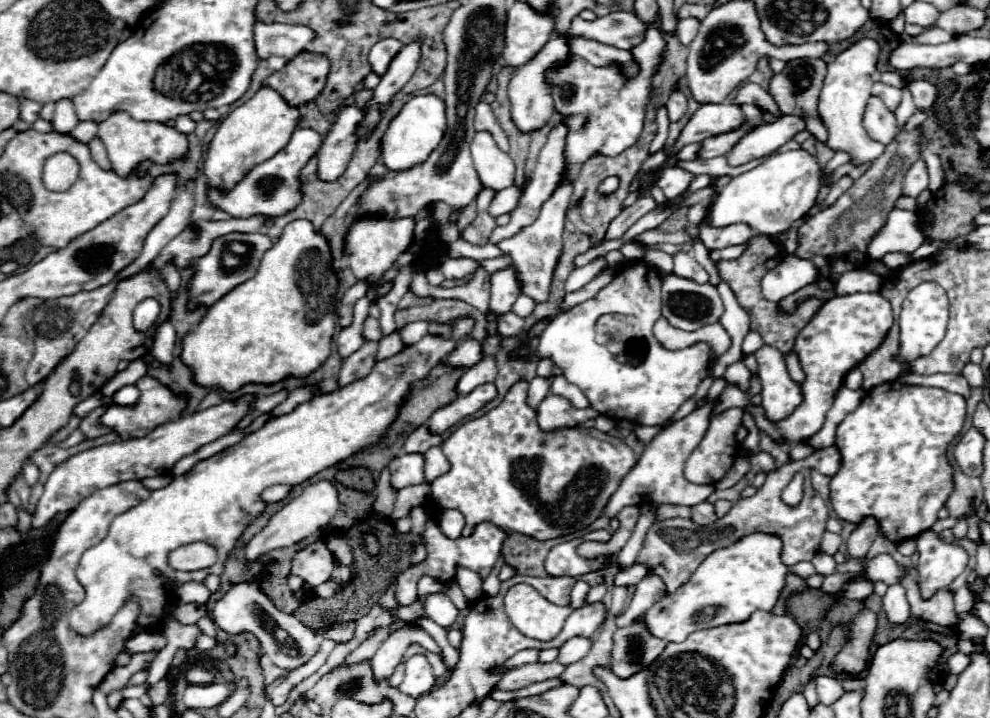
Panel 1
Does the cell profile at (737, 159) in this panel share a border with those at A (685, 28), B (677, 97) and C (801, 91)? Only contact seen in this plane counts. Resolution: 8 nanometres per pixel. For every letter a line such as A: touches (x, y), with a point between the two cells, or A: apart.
A: apart
B: apart
C: touches (797, 116)

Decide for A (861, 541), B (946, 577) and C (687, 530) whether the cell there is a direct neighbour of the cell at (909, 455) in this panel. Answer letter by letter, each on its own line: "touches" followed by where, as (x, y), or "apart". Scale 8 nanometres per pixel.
A: touches (875, 518)
B: touches (922, 532)
C: touches (840, 459)

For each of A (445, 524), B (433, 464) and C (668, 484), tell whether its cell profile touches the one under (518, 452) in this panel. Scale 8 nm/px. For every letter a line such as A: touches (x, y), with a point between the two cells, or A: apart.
A: touches (459, 512)
B: touches (447, 460)
C: touches (618, 486)

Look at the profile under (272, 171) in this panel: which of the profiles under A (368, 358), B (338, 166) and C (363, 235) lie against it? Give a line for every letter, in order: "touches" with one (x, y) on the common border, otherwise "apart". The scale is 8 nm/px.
A: apart
B: touches (319, 147)
C: apart

